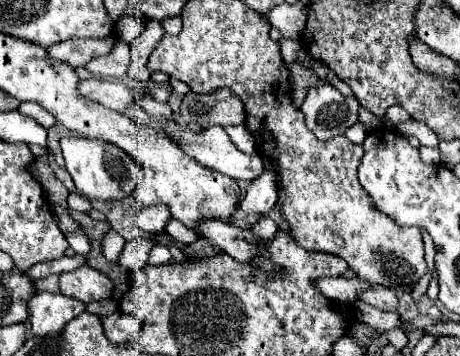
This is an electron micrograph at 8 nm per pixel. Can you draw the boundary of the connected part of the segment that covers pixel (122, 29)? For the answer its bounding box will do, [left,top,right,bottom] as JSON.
[114,16,144,43]

